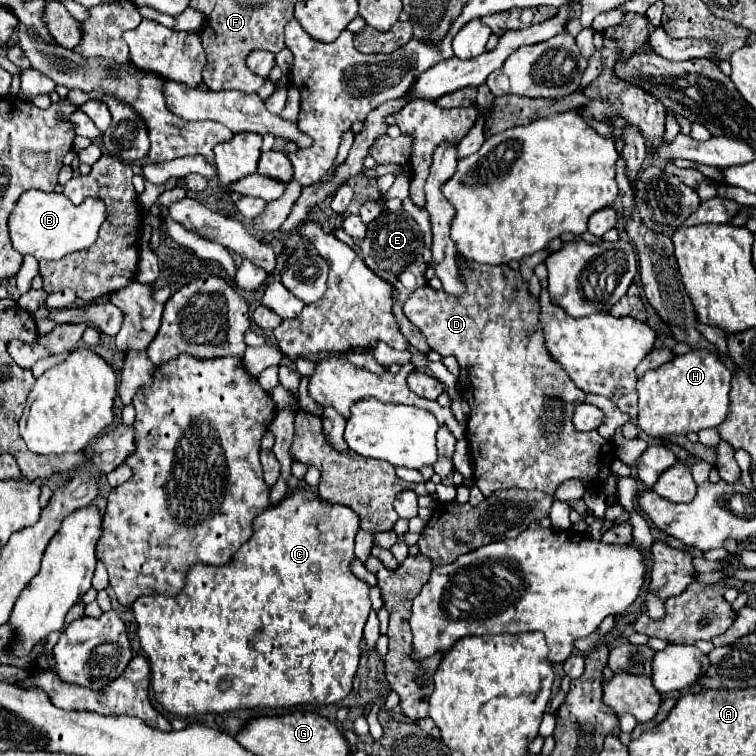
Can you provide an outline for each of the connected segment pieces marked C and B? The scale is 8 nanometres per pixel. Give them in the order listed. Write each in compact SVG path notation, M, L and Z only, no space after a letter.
M298 488L292 494L288 494L282 502L266 508L254 520L252 538L232 556L230 562L218 568L212 568L210 564L192 564L190 570L186 572L186 584L182 592L176 596L164 596L164 594L140 596L132 604L132 612L138 622L140 646L150 660L152 688L156 700L164 706L164 710L178 716L190 716L190 714L204 714L204 712L228 712L238 708L290 708L298 704L320 706L320 704L334 704L346 698L352 690L352 680L360 662L362 628L370 614L370 600L368 600L370 586L356 580L356 576L350 570L350 564L356 558L354 538L358 532L358 524L360 524L360 516L352 508L344 504L326 502L318 498L310 488Z
M26 190L12 214L8 216L10 242L22 256L32 254L36 260L60 260L76 250L86 250L98 238L98 228L106 220L106 206L102 200L86 198L80 206L74 206L64 194Z

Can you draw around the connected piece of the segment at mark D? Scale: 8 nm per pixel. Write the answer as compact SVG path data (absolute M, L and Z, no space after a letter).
M468 262L466 266L458 266L458 268L466 268L466 270L458 270L460 274L460 280L466 284L466 292L454 296L454 294L446 294L444 290L434 290L434 288L418 288L414 290L408 300L404 302L404 314L406 318L416 326L420 328L420 332L428 338L428 346L430 350L438 352L440 356L454 356L460 364L460 378L458 378L458 390L462 394L462 398L468 400L470 404L470 420L466 424L466 440L470 444L470 452L472 452L472 458L474 458L474 484L482 490L484 496L490 496L492 492L496 490L502 490L502 488L522 488L522 490L540 490L544 494L554 494L554 490L564 482L564 480L570 480L570 478L586 478L590 480L590 484L598 484L600 480L606 480L610 476L610 464L608 464L608 458L606 456L612 455L614 451L614 445L611 441L605 440L598 436L598 432L578 432L572 424L572 416L574 416L574 410L576 406L584 402L586 394L582 392L570 380L570 376L560 368L560 364L550 356L550 352L546 350L546 344L544 344L544 330L542 330L542 324L540 324L540 302L536 296L530 294L528 290L528 282L520 276L518 270L512 270L508 268L506 264L500 264L500 266L480 266L480 264L474 264L474 262Z

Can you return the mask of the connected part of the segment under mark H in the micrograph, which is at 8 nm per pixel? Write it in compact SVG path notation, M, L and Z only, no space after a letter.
M690 350L688 354L674 356L670 362L648 370L638 380L638 426L656 438L716 428L728 412L730 380L730 370L714 352Z

